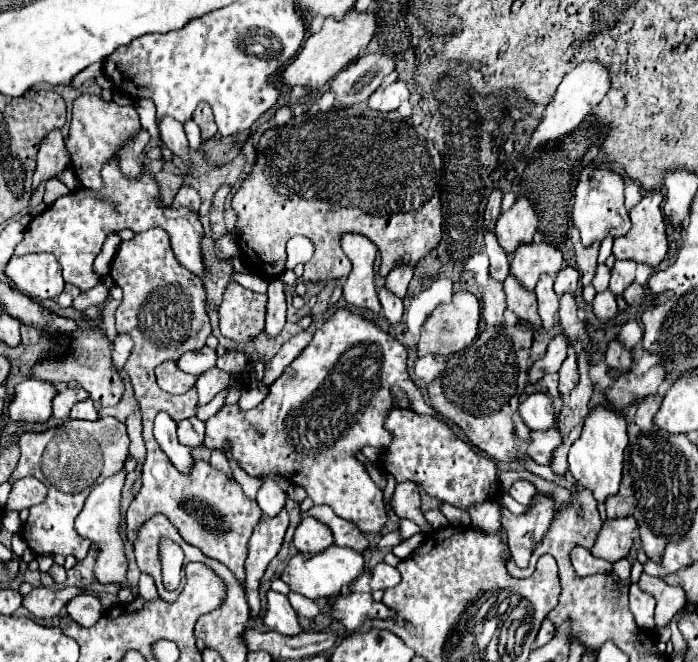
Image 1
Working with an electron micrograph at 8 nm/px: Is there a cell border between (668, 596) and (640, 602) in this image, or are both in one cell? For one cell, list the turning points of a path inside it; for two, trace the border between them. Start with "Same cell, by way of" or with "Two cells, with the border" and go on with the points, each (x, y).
Two cells, with the border (637, 584), (642, 591), (653, 595), (656, 600), (655, 622), (657, 628)

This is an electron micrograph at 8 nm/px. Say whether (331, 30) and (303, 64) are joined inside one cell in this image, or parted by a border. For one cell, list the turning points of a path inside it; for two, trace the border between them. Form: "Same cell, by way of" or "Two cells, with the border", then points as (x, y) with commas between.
Same cell, by way of (314, 47)

